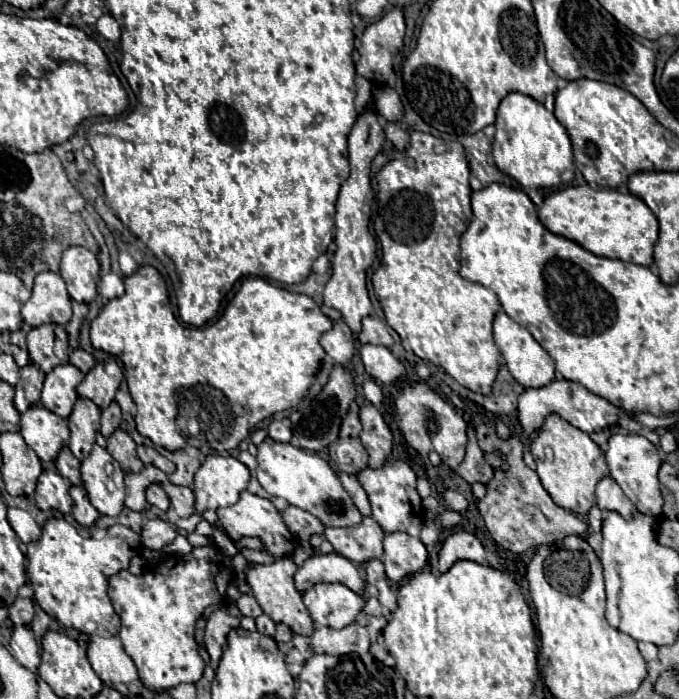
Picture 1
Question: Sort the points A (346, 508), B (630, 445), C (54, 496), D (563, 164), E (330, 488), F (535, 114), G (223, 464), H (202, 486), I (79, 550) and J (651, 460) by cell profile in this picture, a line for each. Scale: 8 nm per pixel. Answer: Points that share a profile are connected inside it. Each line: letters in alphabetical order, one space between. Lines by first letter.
A E
B J
C
D F
G H
I

